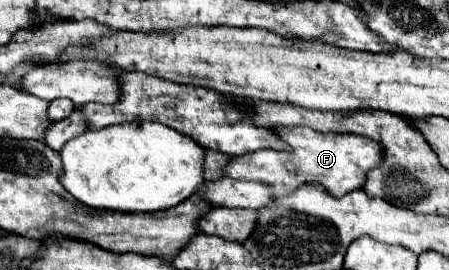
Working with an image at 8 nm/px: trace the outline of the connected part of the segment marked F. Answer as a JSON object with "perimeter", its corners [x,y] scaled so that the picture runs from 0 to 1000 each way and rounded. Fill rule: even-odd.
{"perimeter":[[[615,474],[615,504],[637,519],[650,556],[615,563],[615,556],[575,556],[552,578],[517,585],[499,615],[499,652],[526,667],[566,667],[606,696],[606,719],[637,726],[650,696],[677,674],[713,674],[739,726],[766,726],[784,704],[811,689],[811,652],[820,622],[846,607],[846,541],[815,504],[793,496],[713,496],[690,474]]]}

